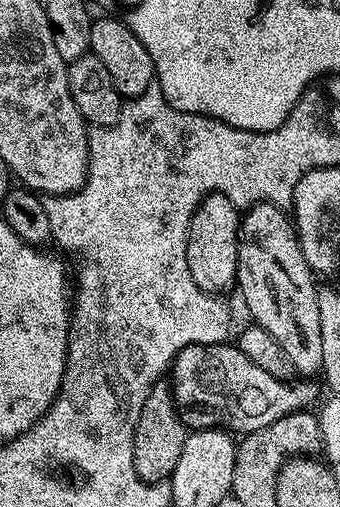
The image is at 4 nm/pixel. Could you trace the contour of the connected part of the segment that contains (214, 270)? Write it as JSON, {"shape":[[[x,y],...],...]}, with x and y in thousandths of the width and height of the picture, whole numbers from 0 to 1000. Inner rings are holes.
{"shape":[[[621,381],[594,393],[571,416],[553,450],[547,479],[547,519],[571,558],[597,578],[656,580],[656,570],[694,562],[694,521],[700,519],[700,479],[706,477],[706,432],[712,420],[665,385]]]}

